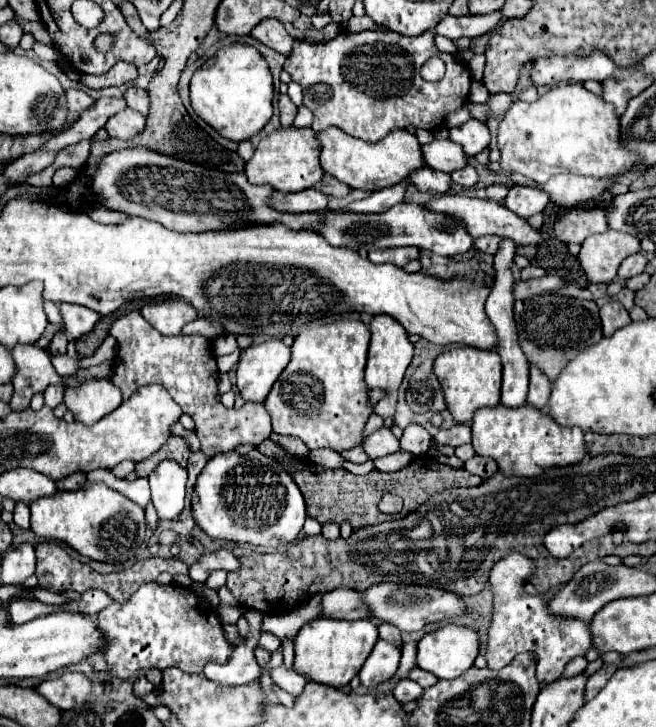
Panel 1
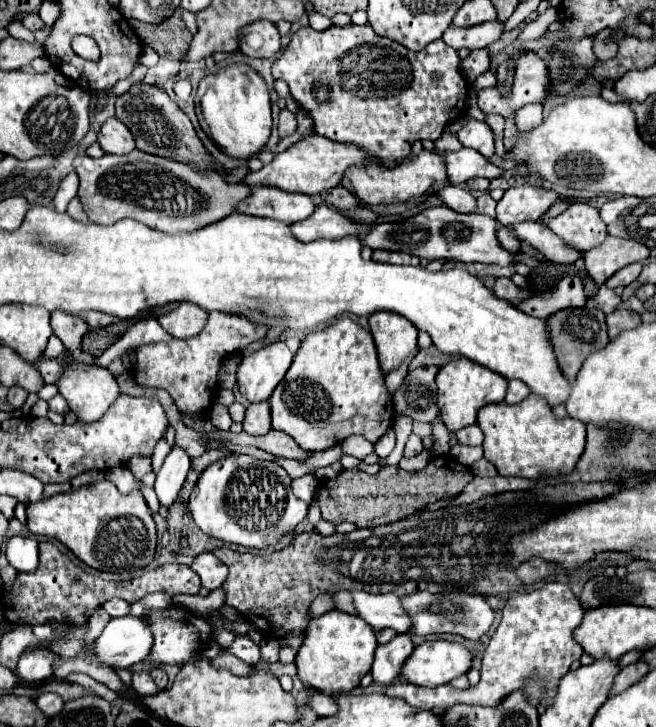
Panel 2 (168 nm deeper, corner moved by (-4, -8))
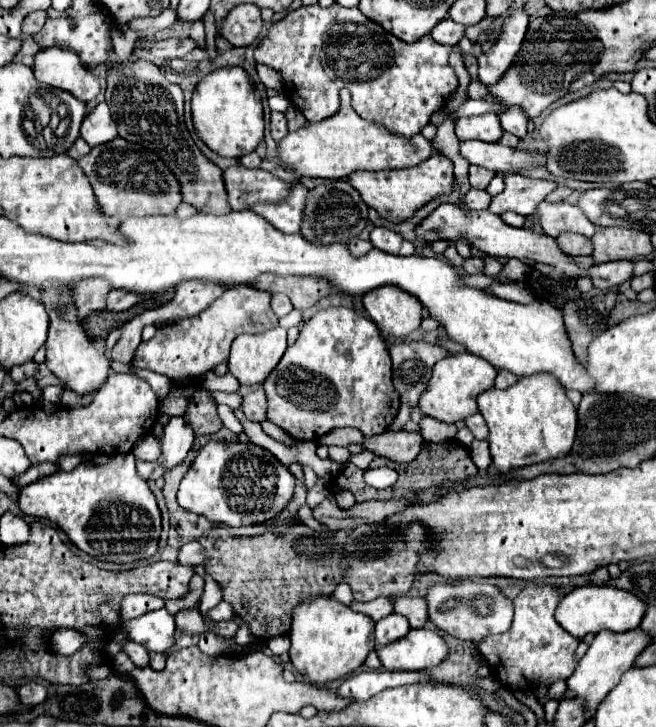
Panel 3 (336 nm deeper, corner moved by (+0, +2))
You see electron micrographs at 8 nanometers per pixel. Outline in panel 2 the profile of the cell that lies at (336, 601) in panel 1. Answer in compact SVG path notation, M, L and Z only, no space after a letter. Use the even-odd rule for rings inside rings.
M355 591L353 601L359 611L359 617L365 619L371 627L377 627L377 629L391 627L397 633L409 633L411 619L405 615L399 595L393 595L393 593L373 595L365 591Z

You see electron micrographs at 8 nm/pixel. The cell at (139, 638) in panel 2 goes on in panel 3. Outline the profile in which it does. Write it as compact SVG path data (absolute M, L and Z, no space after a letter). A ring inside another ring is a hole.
M167 609L143 613L133 619L119 619L119 627L127 633L127 639L143 645L147 651L167 651L173 645L175 619Z

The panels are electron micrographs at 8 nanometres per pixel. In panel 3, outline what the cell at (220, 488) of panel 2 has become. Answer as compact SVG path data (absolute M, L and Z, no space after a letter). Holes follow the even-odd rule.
M209 441L185 473L177 501L185 511L227 527L259 525L279 515L295 495L295 477L269 451L253 443Z

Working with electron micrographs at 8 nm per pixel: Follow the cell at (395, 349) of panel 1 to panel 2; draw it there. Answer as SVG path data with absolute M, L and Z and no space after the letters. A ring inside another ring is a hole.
M379 311L369 317L369 327L377 345L383 373L397 369L417 347L417 327L413 327L413 323L409 323L403 315Z

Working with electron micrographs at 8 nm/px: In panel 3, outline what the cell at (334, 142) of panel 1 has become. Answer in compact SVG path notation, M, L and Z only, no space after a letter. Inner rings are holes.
M433 153L429 159L421 161L421 165L407 169L391 169L391 171L355 171L347 179L363 197L363 201L373 207L381 217L389 221L403 221L411 217L419 207L429 203L433 197L447 195L453 189L453 163L441 155Z

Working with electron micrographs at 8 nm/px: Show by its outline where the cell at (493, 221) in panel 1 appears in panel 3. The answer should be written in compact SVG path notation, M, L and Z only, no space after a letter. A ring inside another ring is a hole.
M559 233L555 237L559 249L567 255L591 255L593 253L593 245L585 235L579 233Z

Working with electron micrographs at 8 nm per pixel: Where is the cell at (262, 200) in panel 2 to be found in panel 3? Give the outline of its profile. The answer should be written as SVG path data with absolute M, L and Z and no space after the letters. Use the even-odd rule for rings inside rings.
M235 165L223 171L229 205L233 211L251 209L255 203L281 203L291 195L291 183L263 171Z

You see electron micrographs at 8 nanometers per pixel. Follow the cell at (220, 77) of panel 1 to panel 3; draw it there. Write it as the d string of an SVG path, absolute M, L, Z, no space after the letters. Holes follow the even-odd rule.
M223 67L205 75L193 93L191 107L195 133L221 157L243 157L263 141L261 93L253 89L243 67Z

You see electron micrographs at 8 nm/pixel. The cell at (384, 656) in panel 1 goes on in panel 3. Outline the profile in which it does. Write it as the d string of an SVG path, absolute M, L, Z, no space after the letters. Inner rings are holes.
M391 613L389 617L381 619L375 623L375 639L377 639L377 645L389 645L389 643L395 643L399 641L401 637L405 637L409 633L409 621L401 615L395 615Z

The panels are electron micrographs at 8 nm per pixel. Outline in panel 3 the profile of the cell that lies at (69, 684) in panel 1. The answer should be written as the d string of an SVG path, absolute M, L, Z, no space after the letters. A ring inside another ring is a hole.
M25 683L19 687L19 697L21 697L21 703L25 705L39 705L45 701L47 697L47 687L43 687L41 683Z

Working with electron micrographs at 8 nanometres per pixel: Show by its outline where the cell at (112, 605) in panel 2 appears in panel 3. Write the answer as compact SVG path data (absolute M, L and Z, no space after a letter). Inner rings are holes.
M127 595L121 599L121 617L137 617L163 607L163 599L155 595Z

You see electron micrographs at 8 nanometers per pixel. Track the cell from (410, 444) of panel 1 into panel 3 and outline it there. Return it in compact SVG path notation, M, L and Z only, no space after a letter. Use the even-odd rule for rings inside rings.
M384 431L381 435L365 437L363 447L377 453L377 455L385 455L393 461L407 463L407 461L415 459L417 453L421 451L423 437L421 437L421 433L407 433L407 431L391 433L391 431Z

